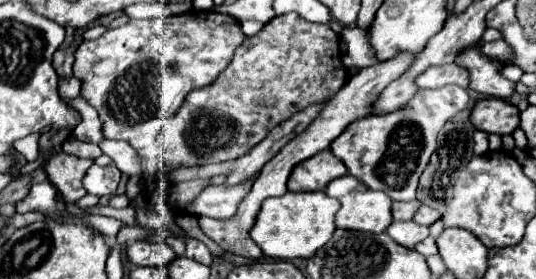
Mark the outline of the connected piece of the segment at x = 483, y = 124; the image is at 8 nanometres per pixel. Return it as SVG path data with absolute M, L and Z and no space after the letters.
M481 99L471 109L471 123L485 133L513 133L519 127L519 109L503 99Z

